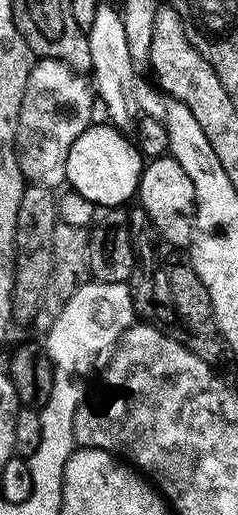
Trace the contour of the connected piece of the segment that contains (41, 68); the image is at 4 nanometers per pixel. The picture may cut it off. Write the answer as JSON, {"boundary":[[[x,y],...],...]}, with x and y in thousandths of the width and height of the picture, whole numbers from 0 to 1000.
{"boundary":[[[214,111],[164,117],[147,124],[134,153],[118,157],[118,169],[101,177],[101,200],[84,208],[84,254],[67,262],[84,332],[126,359],[176,359],[189,367],[244,371],[256,369],[256,359],[282,357],[286,301],[319,270],[336,270],[336,262],[353,262],[353,254],[378,249],[387,208],[403,194],[382,159],[361,159],[340,148],[357,150],[315,128]]]}

